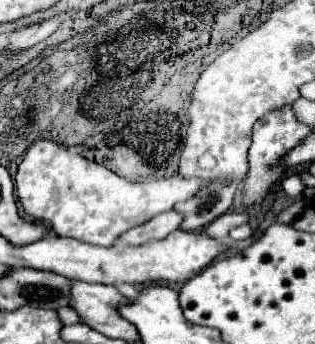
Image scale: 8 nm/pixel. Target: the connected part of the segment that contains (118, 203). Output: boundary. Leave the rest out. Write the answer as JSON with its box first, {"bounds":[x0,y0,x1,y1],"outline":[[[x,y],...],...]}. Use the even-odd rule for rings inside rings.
{"bounds":[16,140,202,246],"outline":[[[38,140],[24,154],[16,174],[16,194],[28,216],[44,222],[58,236],[76,238],[94,246],[112,246],[118,234],[148,222],[152,216],[172,210],[180,200],[190,198],[202,188],[198,178],[164,178],[128,182],[56,142]]]}

